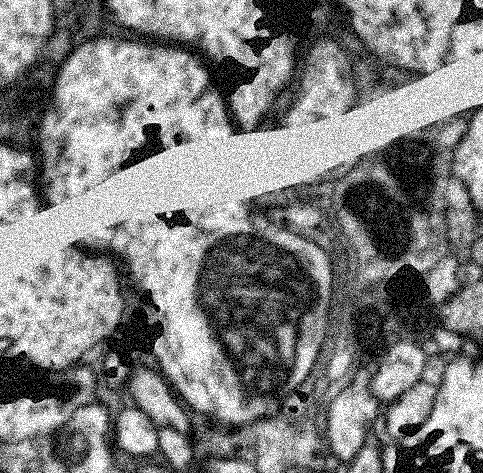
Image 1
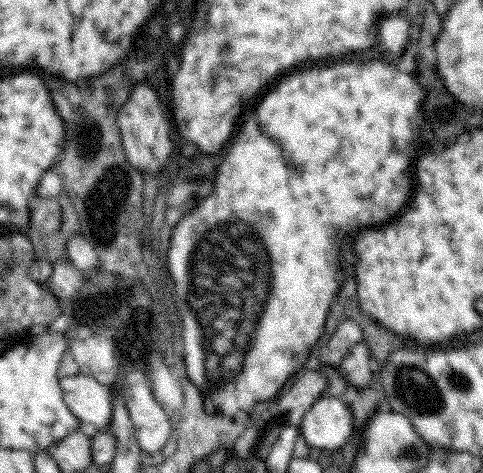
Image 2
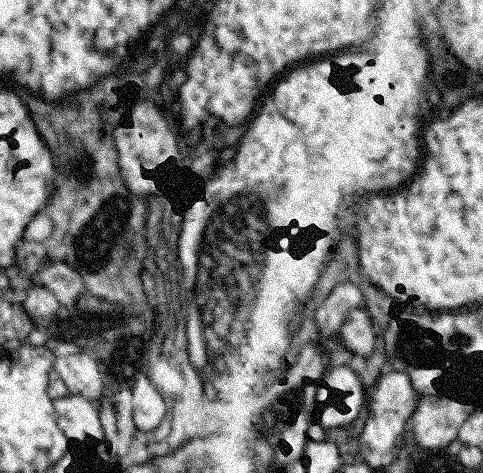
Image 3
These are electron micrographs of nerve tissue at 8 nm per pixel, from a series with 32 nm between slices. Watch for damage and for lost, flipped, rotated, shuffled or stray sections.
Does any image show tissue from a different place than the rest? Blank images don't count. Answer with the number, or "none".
none

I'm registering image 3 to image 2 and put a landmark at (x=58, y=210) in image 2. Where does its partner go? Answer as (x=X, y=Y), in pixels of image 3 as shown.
(x=41, y=249)

